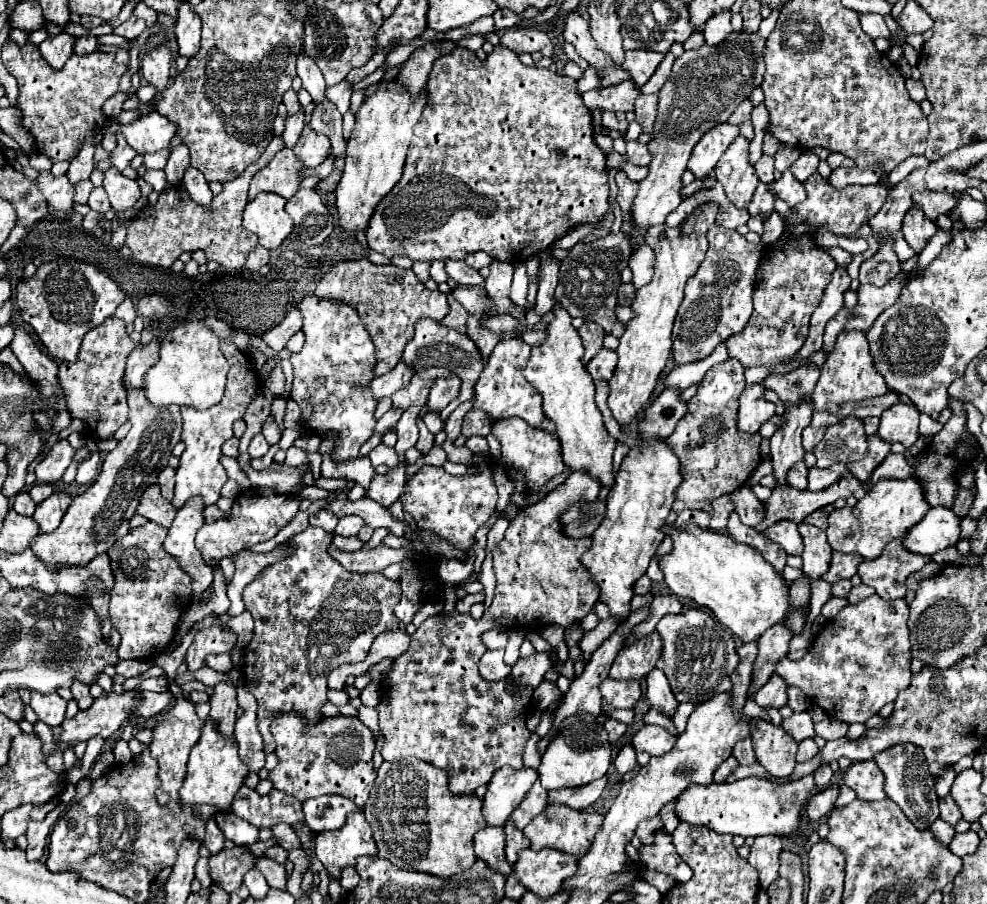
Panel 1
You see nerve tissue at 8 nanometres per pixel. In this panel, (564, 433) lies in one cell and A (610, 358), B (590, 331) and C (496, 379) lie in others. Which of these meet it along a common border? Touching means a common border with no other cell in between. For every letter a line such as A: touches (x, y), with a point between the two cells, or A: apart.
A: touches (589, 372)
B: touches (582, 346)
C: touches (533, 384)

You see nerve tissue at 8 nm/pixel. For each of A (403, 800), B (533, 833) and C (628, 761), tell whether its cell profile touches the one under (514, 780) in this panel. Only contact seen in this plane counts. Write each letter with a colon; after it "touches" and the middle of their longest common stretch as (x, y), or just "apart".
A: touches (481, 813)
B: apart
C: apart

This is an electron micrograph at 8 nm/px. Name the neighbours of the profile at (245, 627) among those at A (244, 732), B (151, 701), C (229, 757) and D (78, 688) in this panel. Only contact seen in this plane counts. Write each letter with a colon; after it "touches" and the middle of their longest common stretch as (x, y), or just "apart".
A: apart
B: apart
C: apart
D: apart

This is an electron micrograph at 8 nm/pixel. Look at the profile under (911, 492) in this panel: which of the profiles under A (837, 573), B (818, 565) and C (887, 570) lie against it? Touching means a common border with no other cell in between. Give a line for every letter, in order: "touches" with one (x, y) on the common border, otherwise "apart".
A: touches (849, 552)
B: touches (828, 541)
C: touches (884, 548)

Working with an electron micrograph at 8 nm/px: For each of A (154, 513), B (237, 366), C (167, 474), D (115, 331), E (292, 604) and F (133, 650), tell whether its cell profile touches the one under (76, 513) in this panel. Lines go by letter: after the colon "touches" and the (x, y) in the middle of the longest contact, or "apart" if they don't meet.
A: touches (142, 495)
B: touches (181, 423)
C: touches (160, 471)
D: touches (127, 406)
E: apart
F: touches (116, 540)

